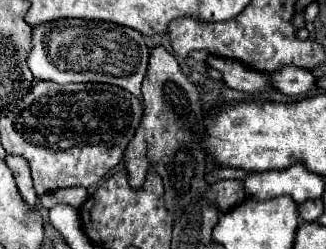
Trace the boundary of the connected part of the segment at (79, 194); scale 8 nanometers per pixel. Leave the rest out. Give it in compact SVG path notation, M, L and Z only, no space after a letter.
M71 187L71 189L57 191L57 195L61 195L61 199L57 199L57 203L67 203L71 207L81 207L83 201L87 199L87 189L83 189L83 187Z

